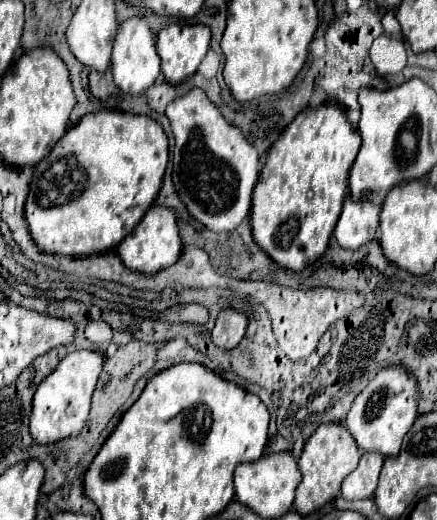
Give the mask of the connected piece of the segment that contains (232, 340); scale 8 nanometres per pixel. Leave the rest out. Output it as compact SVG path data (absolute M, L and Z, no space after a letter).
M225 309L219 313L215 327L211 331L211 339L219 349L235 349L247 329L247 317L235 309Z

